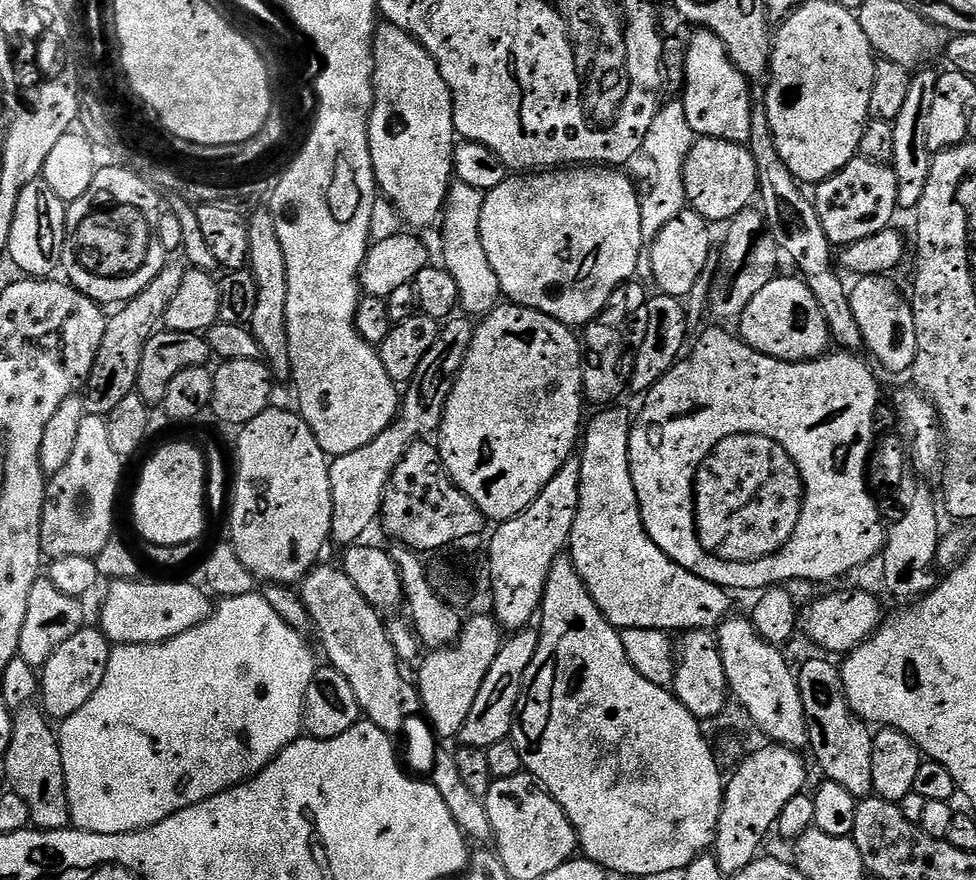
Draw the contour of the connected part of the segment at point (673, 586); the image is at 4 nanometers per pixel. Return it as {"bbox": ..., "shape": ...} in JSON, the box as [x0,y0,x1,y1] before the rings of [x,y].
{"bbox":[566,406,733,634],"shape":[[[608,406],[597,411],[600,413],[589,424],[587,421],[582,428],[582,439],[578,444],[580,489],[576,499],[574,526],[572,533],[568,535],[566,545],[572,557],[574,570],[586,586],[590,598],[596,603],[600,613],[617,630],[645,628],[669,634],[675,632],[683,634],[689,630],[694,632],[715,630],[733,611],[732,600],[728,597],[731,596],[729,589],[720,588],[690,574],[690,570],[675,564],[648,538],[642,522],[640,503],[630,478],[628,462],[628,435],[632,433],[634,420],[631,415],[628,417],[626,409],[616,407]]]}

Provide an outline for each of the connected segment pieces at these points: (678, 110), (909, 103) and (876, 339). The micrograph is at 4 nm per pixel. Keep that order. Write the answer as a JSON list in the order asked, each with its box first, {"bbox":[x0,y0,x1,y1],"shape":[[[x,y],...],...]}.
[{"bbox":[629,98,692,242],"shape":[[[676,98],[669,104],[667,101],[657,112],[654,122],[650,122],[650,130],[646,130],[642,152],[645,157],[648,155],[648,164],[634,162],[629,165],[629,175],[637,181],[645,182],[639,185],[638,191],[641,231],[646,242],[651,242],[667,222],[672,222],[680,212],[685,211],[687,196],[684,184],[684,163],[692,149],[688,144],[688,131],[691,128],[684,113],[683,99]]]},{"bbox":[890,71,937,210],"shape":[[[917,71],[912,76],[910,90],[906,90],[906,102],[902,105],[902,114],[892,124],[893,154],[890,167],[896,171],[898,182],[897,205],[901,209],[914,210],[922,198],[922,190],[926,190],[926,178],[930,178],[932,156],[926,146],[926,118],[930,118],[930,106],[934,106],[936,97],[937,73]]]},{"bbox":[849,275,917,375],"shape":[[[878,275],[859,277],[849,289],[849,300],[867,353],[871,353],[886,371],[905,375],[911,371],[917,353],[917,334],[909,301],[900,296],[891,280],[891,277]]]}]

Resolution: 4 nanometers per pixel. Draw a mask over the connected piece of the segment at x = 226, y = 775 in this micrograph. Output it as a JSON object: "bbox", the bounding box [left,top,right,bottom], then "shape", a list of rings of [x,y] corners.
{"bbox":[58,591,318,834],"shape":[[[252,591],[244,597],[221,599],[220,605],[213,607],[208,616],[198,626],[186,630],[186,634],[178,634],[178,638],[167,640],[165,644],[121,644],[113,647],[108,653],[106,674],[94,690],[90,702],[82,706],[74,714],[70,714],[58,728],[60,758],[64,771],[64,790],[68,799],[68,814],[73,828],[81,832],[94,834],[126,834],[140,832],[143,828],[154,826],[174,814],[178,810],[186,810],[206,798],[214,798],[214,794],[222,794],[227,788],[233,788],[243,780],[261,772],[272,759],[286,746],[298,739],[304,722],[304,695],[306,686],[318,671],[318,663],[312,657],[308,644],[301,633],[291,628],[270,602],[266,602],[263,594]]]}

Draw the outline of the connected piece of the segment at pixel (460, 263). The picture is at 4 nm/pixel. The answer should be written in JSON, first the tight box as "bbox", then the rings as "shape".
{"bbox":[442,183,502,318],"shape":[[[453,183],[448,189],[446,215],[442,220],[444,240],[448,243],[448,253],[445,254],[442,264],[458,286],[459,311],[468,318],[487,316],[493,308],[497,307],[499,300],[496,299],[501,299],[502,296],[498,276],[494,274],[494,270],[490,270],[490,262],[486,258],[486,252],[482,250],[480,219],[484,198],[485,193],[479,192],[474,186]]]}

